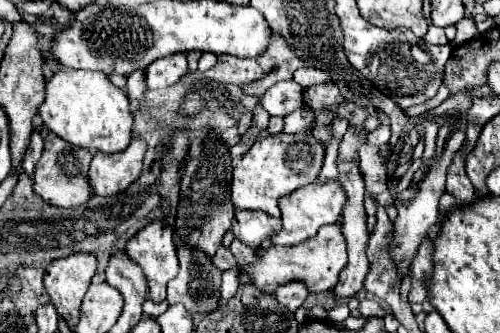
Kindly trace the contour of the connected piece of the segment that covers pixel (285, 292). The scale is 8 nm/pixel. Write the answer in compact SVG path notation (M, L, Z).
M296 280L296 282L288 282L288 284L282 284L278 290L276 290L276 298L280 304L284 304L290 312L296 312L302 302L306 300L308 296L308 288L304 282Z

